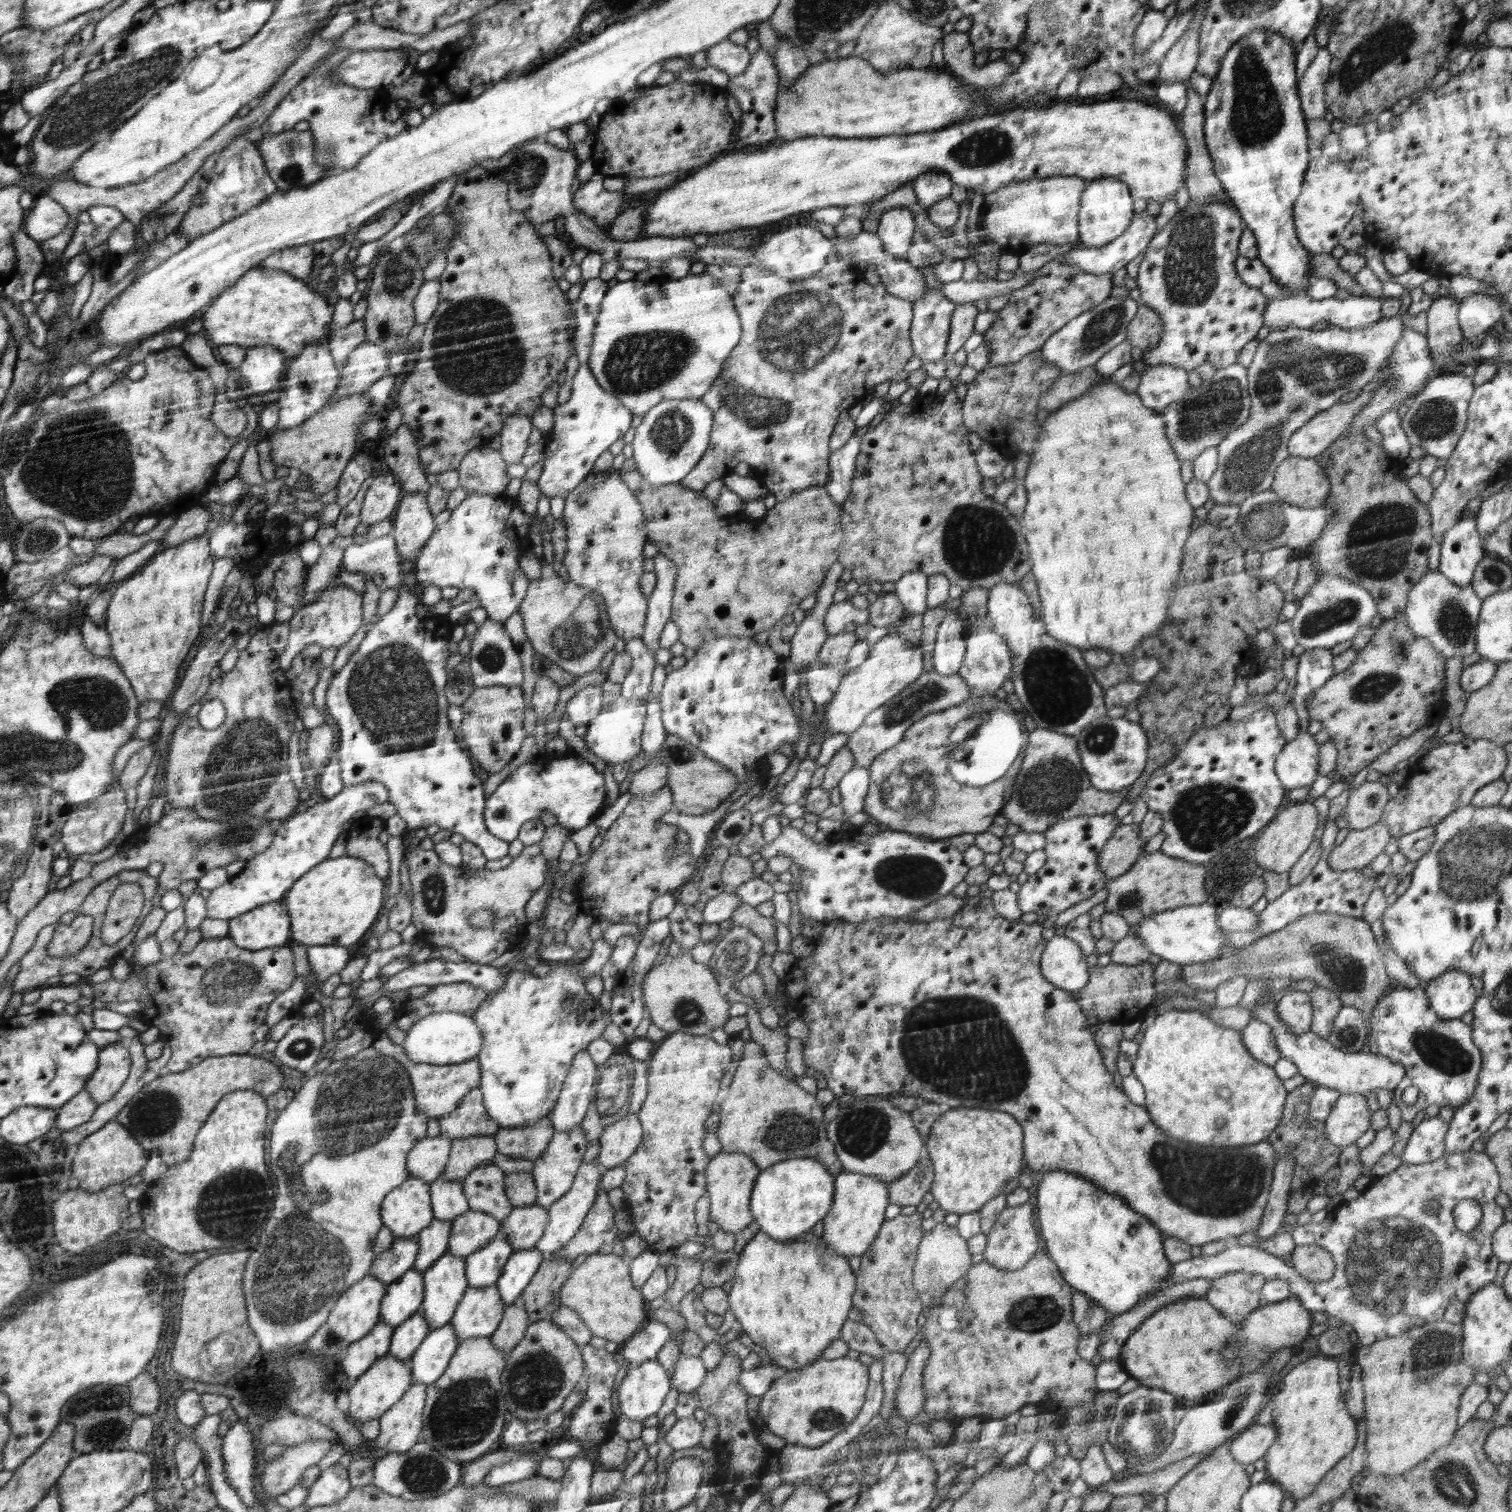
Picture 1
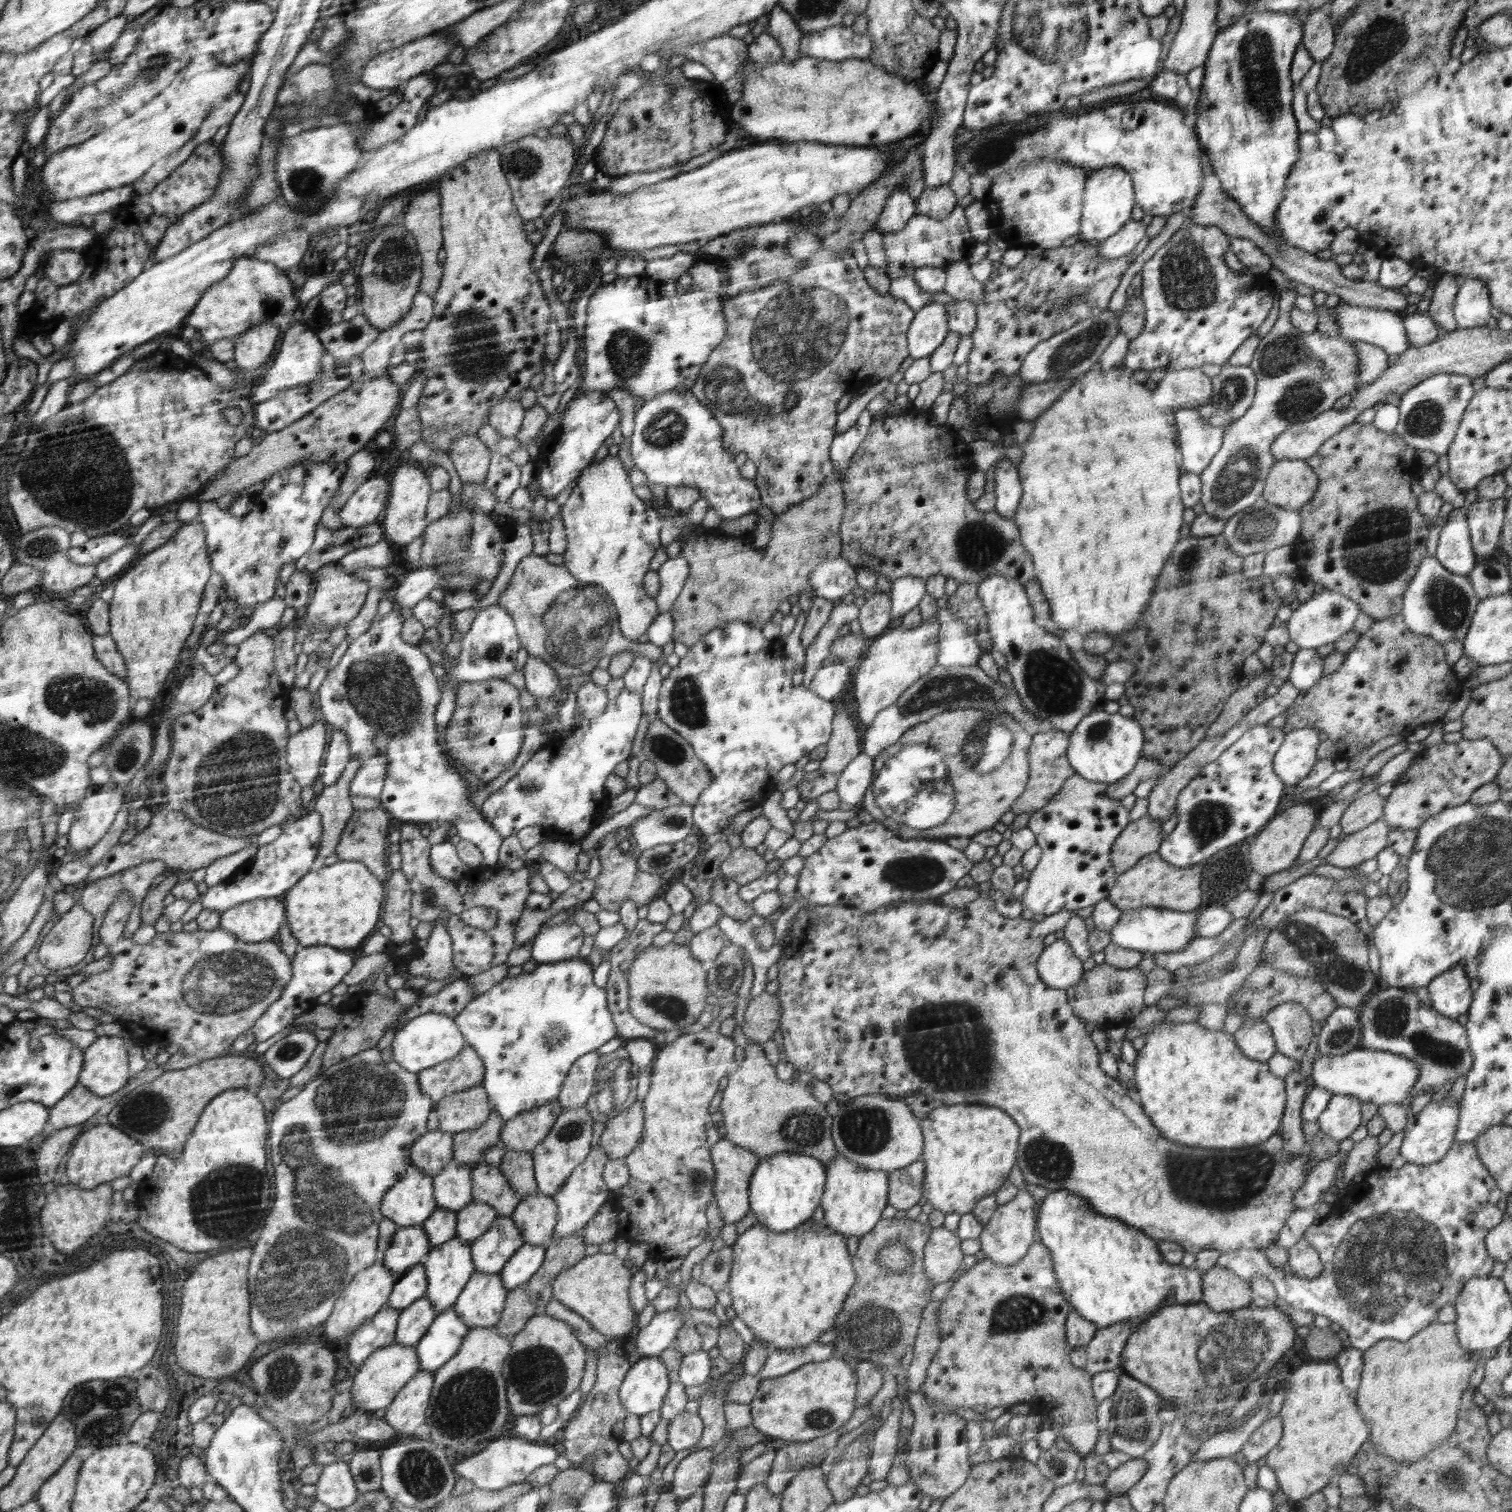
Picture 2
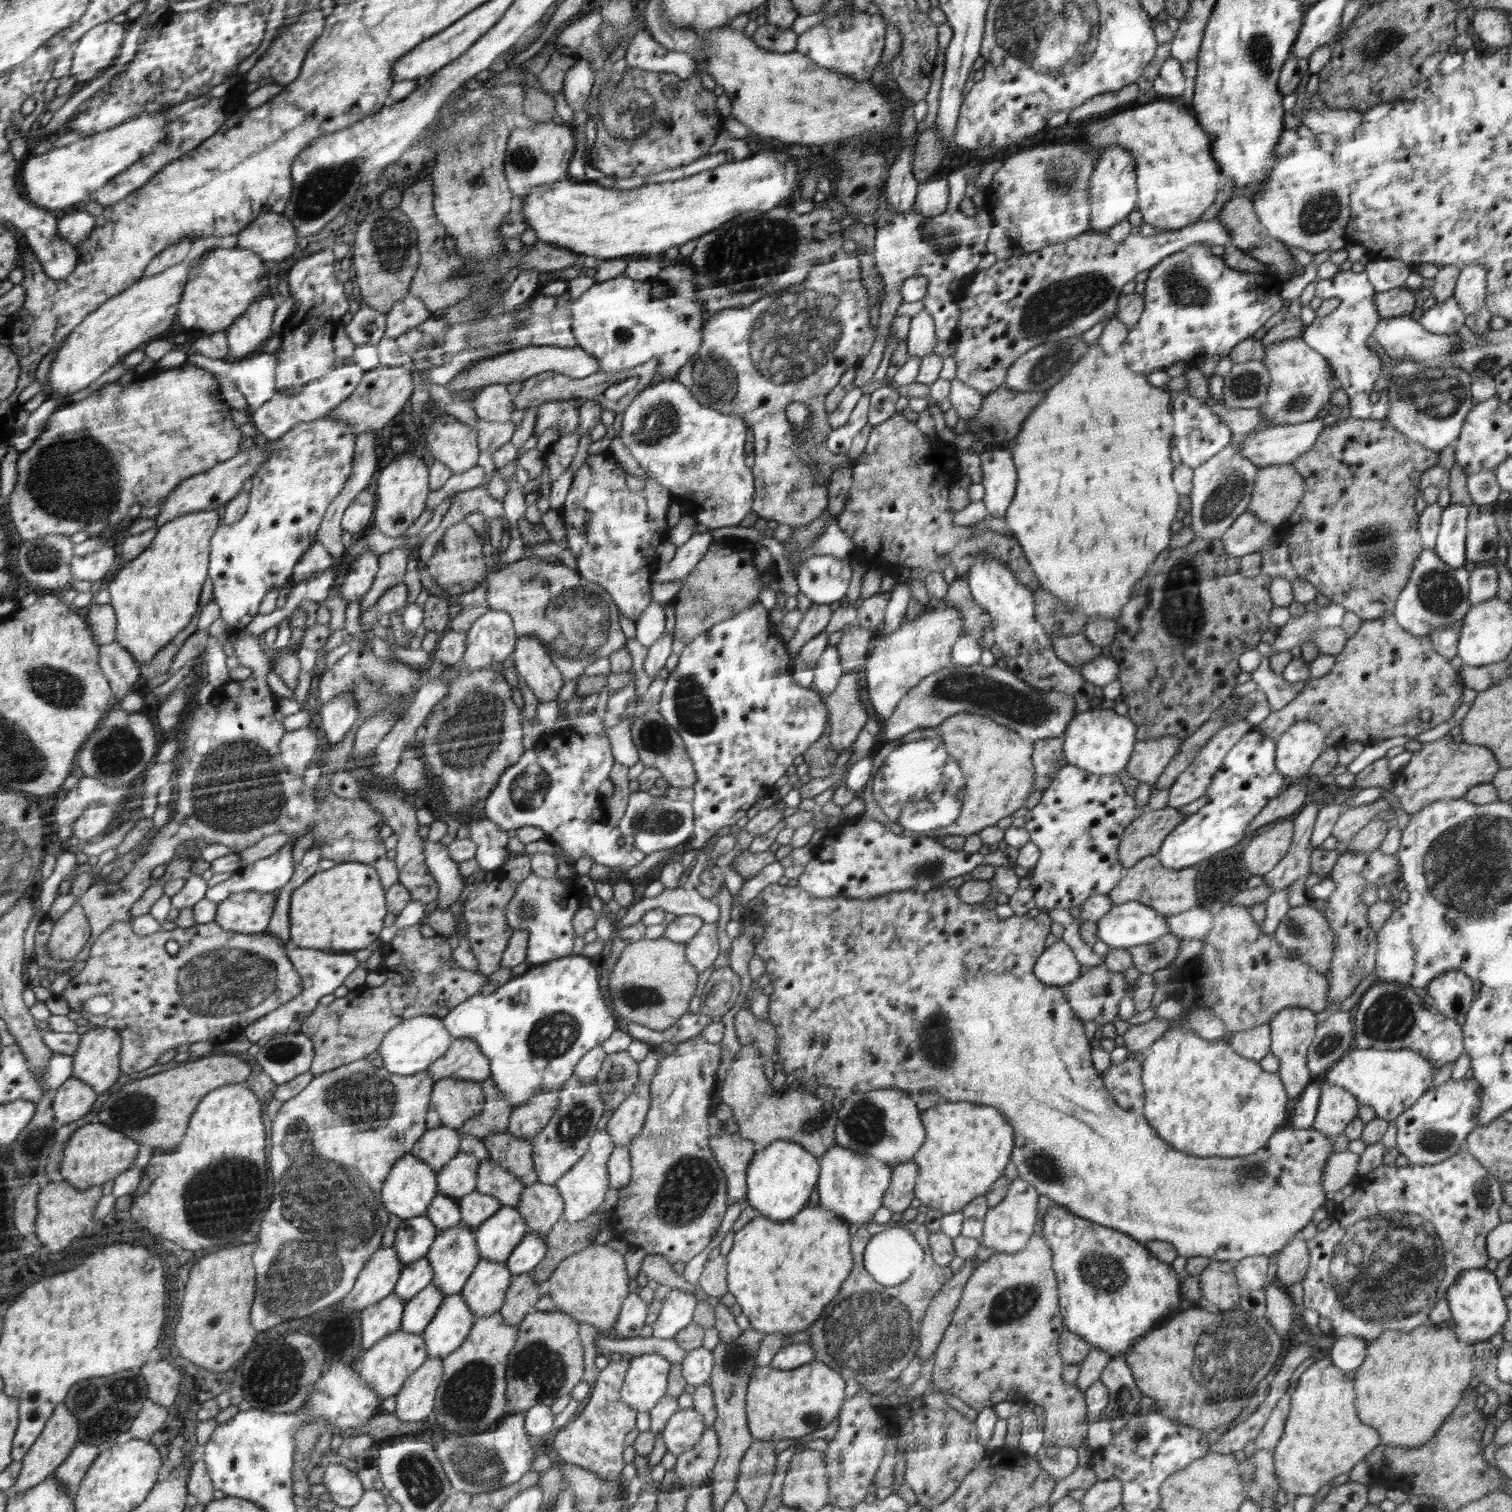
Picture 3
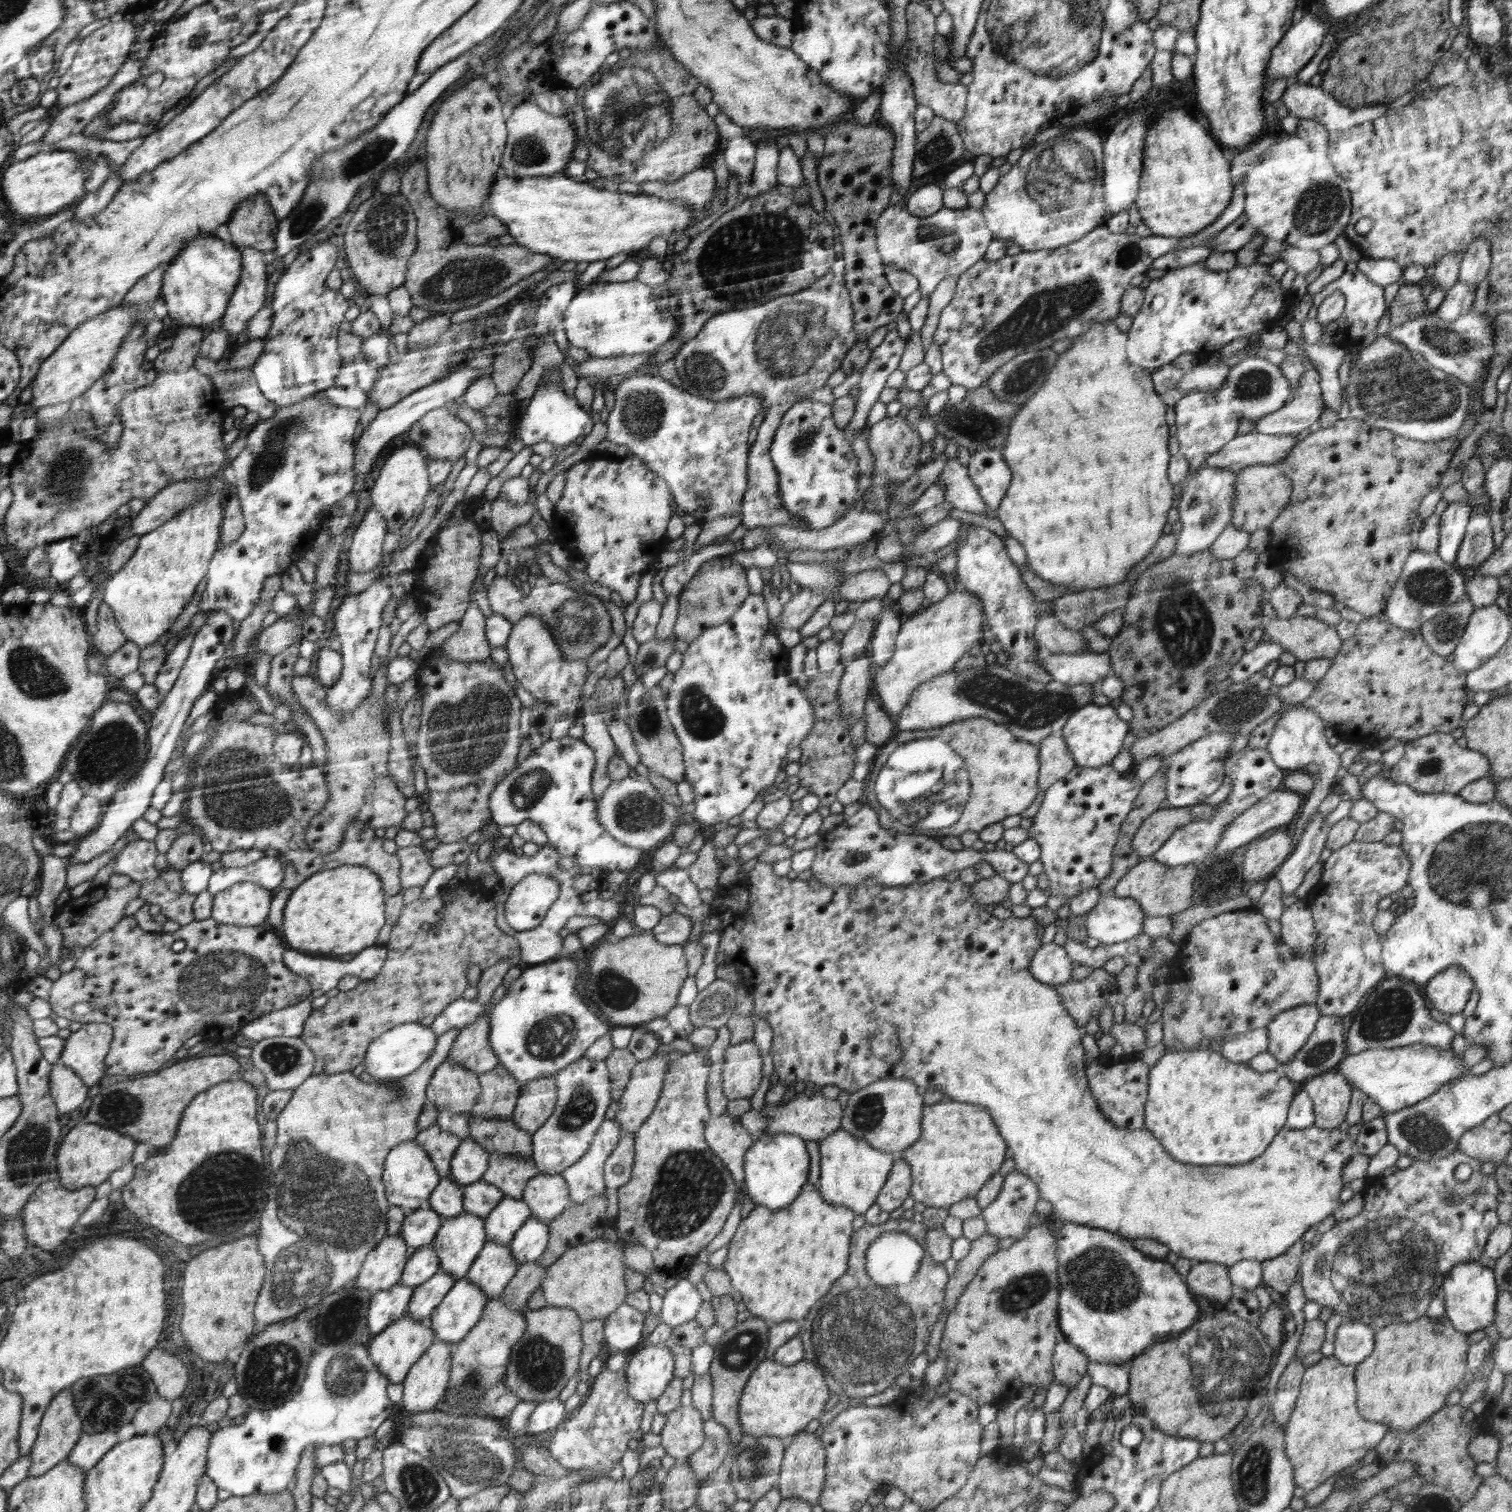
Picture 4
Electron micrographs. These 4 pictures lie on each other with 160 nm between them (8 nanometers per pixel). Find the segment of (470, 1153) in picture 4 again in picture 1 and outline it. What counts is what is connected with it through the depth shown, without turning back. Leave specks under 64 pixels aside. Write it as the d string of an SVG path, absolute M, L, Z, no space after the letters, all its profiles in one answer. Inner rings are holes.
M439 1178L438 1181L432 1181L430 1187L436 1219L451 1222L470 1210L466 1195L463 1193L462 1182Z

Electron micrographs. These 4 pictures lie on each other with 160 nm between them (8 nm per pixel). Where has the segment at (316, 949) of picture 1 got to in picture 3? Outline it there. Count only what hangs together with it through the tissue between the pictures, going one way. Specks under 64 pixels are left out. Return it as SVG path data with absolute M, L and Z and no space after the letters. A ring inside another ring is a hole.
M288 946L288 958L296 969L301 978L301 990L298 997L282 1004L282 1006L268 1012L266 1016L262 1016L253 1024L246 1028L246 1040L256 1043L264 1036L276 1036L286 1032L296 1033L304 1024L304 1020L309 1018L309 1014L314 1012L320 1005L322 996L330 995L335 992L338 986L342 986L346 977L356 968L361 966L361 962L354 957L352 952L348 954L330 954L330 952L320 952L320 950L304 950L304 948L296 948L292 950L292 946Z

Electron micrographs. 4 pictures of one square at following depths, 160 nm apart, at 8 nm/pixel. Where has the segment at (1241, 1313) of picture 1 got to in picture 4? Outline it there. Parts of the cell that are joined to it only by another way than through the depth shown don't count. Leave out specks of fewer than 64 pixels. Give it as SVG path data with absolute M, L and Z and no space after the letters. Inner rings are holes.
M1195 1262L1184 1279L1191 1292L1222 1303L1231 1299L1234 1285L1229 1278L1228 1267L1222 1264Z

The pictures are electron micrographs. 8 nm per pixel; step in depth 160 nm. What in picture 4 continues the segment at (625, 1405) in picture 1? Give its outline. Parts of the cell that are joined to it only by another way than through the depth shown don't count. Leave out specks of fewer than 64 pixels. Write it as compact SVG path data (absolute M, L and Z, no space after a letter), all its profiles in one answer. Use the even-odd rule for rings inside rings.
M664 1344L648 1345L636 1352L625 1366L628 1394L644 1406L651 1400L658 1400L674 1380L675 1355Z

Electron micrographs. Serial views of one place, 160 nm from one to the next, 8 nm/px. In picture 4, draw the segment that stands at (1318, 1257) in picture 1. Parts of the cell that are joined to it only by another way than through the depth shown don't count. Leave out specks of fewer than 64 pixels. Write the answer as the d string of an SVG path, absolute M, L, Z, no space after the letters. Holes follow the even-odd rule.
M1303 1239L1295 1242L1284 1254L1262 1261L1262 1282L1269 1291L1286 1294L1296 1281L1300 1259L1304 1252Z

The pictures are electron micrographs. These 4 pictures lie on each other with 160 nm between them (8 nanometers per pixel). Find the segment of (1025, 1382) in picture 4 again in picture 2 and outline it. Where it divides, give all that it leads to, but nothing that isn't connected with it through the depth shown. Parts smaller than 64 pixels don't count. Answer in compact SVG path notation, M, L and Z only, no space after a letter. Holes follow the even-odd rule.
M1036 1242L1035 1245L1032 1245L1026 1256L1012 1266L998 1266L998 1263L986 1258L980 1260L974 1267L970 1268L970 1270L966 1270L965 1274L960 1276L950 1291L948 1291L946 1297L943 1299L942 1308L938 1310L942 1344L939 1346L934 1360L931 1361L931 1366L928 1368L927 1372L927 1380L924 1382L920 1392L924 1393L928 1399L940 1402L940 1404L944 1405L944 1408L971 1408L977 1413L984 1413L996 1407L1001 1408L1001 1411L1010 1411L1012 1410L1012 1406L1024 1406L1024 1402L1028 1402L1035 1412L1039 1412L1043 1415L1049 1414L1057 1436L1069 1442L1073 1446L1073 1450L1084 1457L1087 1453L1094 1451L1095 1445L1098 1444L1099 1431L1096 1426L1096 1410L1099 1402L1094 1395L1094 1376L1090 1371L1075 1366L1074 1363L1071 1362L1071 1353L1074 1352L1074 1350L1070 1343L1067 1342L1066 1322L1073 1307L1063 1294L1060 1282L1056 1280L1057 1277L1051 1251L1041 1242Z

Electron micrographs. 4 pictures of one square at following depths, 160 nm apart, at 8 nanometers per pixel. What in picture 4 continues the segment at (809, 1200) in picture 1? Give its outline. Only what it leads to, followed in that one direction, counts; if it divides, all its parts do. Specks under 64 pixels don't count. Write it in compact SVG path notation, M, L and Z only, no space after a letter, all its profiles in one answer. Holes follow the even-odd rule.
M762 1135L756 1145L747 1150L744 1177L746 1196L752 1198L752 1202L756 1205L765 1206L770 1210L786 1210L804 1189L804 1184L808 1180L808 1170L810 1170L808 1164L810 1164L810 1156L808 1156L806 1144L798 1135Z

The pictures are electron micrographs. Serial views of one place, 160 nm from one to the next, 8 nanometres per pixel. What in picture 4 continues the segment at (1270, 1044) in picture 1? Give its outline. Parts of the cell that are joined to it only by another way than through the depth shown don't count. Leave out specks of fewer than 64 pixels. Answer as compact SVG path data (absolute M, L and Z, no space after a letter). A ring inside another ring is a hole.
M1266 1027L1250 1030L1234 1037L1227 1037L1222 1044L1221 1052L1224 1059L1230 1062L1247 1063L1258 1054L1267 1052L1268 1041Z

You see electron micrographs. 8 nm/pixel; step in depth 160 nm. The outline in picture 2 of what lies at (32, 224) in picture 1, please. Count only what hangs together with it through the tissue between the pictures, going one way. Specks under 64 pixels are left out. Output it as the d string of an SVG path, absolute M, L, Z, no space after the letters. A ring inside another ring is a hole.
M134 186L111 189L96 195L51 203L50 214L58 225L81 222L87 214L98 214L127 203L136 195Z

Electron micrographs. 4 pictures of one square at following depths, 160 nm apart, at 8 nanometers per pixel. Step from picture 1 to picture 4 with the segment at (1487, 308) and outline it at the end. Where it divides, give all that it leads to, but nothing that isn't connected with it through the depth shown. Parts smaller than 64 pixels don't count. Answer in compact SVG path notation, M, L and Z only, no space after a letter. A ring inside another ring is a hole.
M1480 238L1468 245L1459 266L1459 280L1477 288L1491 267L1491 248L1489 240Z

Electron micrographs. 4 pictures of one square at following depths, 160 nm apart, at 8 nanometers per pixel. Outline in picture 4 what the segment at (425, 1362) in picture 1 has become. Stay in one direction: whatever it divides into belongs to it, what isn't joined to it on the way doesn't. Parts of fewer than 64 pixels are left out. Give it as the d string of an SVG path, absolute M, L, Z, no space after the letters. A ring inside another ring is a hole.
M466 1277L457 1280L438 1308L435 1309L435 1312L428 1318L431 1329L435 1331L436 1340L452 1343L454 1346L462 1341L479 1324L487 1301L487 1295L479 1286L476 1286L476 1283L468 1282Z

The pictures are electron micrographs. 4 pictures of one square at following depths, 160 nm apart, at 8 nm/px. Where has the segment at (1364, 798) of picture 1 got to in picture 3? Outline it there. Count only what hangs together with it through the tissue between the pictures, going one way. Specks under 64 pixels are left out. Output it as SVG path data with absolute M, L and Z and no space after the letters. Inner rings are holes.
M1380 799L1374 803L1343 810L1333 826L1331 835L1337 838L1338 842L1346 844L1361 828L1364 828L1386 808L1388 808L1388 802Z

